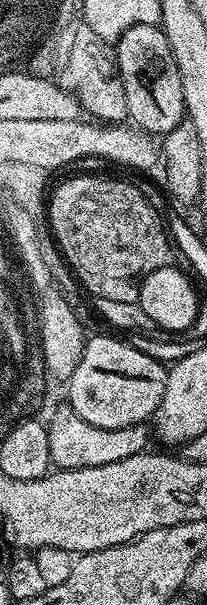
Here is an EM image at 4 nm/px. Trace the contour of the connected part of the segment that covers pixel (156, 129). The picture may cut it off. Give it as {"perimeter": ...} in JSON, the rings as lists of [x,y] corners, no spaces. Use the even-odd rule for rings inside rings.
{"perimeter":[[[137,24],[117,39],[114,52],[119,75],[125,84],[128,119],[152,136],[162,136],[177,128],[185,118],[181,76],[162,29],[158,25]]]}

